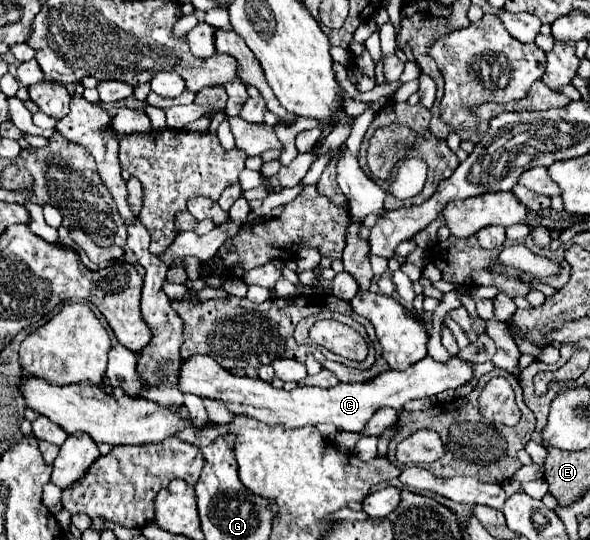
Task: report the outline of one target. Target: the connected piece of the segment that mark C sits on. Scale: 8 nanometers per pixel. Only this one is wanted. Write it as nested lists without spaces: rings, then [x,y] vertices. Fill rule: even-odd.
[[[195,355],[181,365],[179,373],[179,389],[183,393],[193,393],[199,397],[209,397],[225,403],[225,407],[235,415],[247,415],[261,423],[269,425],[283,425],[289,429],[299,429],[303,425],[317,425],[317,423],[333,423],[341,431],[355,431],[363,433],[371,415],[381,407],[401,409],[407,401],[439,395],[447,389],[457,389],[471,381],[473,377],[473,363],[463,361],[459,357],[451,357],[447,361],[435,361],[433,357],[425,357],[405,371],[387,371],[377,375],[373,381],[367,383],[339,383],[333,389],[317,389],[317,387],[295,387],[293,391],[275,389],[271,383],[251,377],[235,377],[225,371],[219,363],[213,363],[207,355]]]

